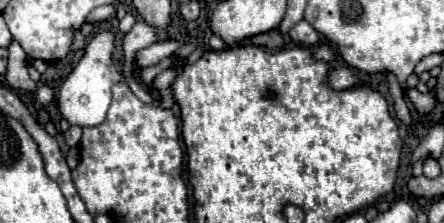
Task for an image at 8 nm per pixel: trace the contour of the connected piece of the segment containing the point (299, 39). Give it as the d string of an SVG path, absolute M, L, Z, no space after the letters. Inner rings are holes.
M307 20L297 22L297 24L289 30L289 36L291 36L293 42L303 44L303 46L317 46L317 42L319 42L319 36L317 36L315 28L313 28Z

